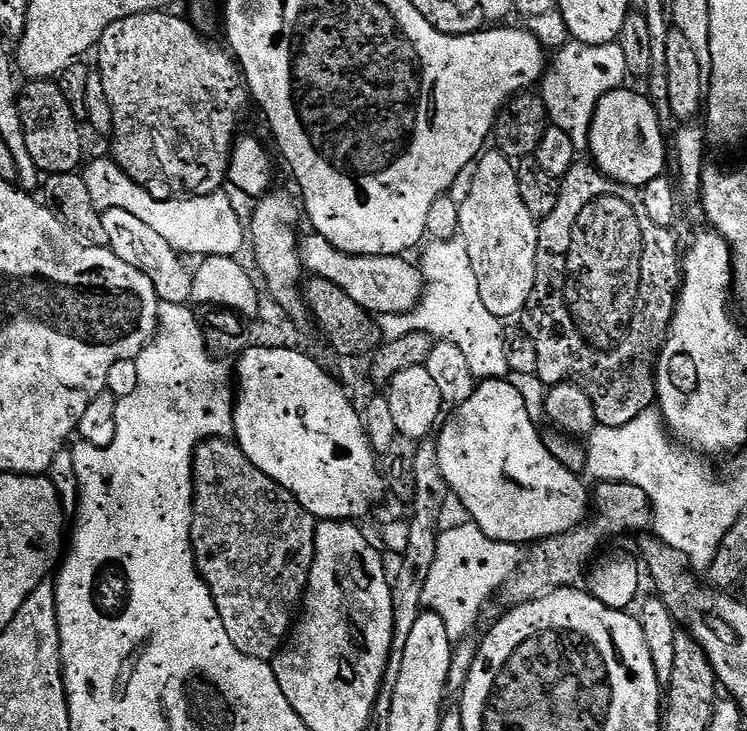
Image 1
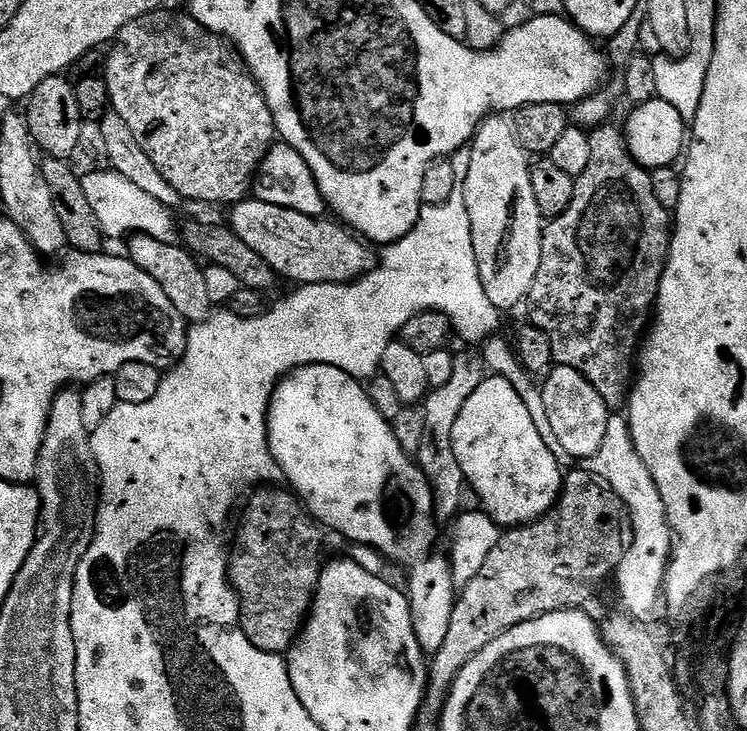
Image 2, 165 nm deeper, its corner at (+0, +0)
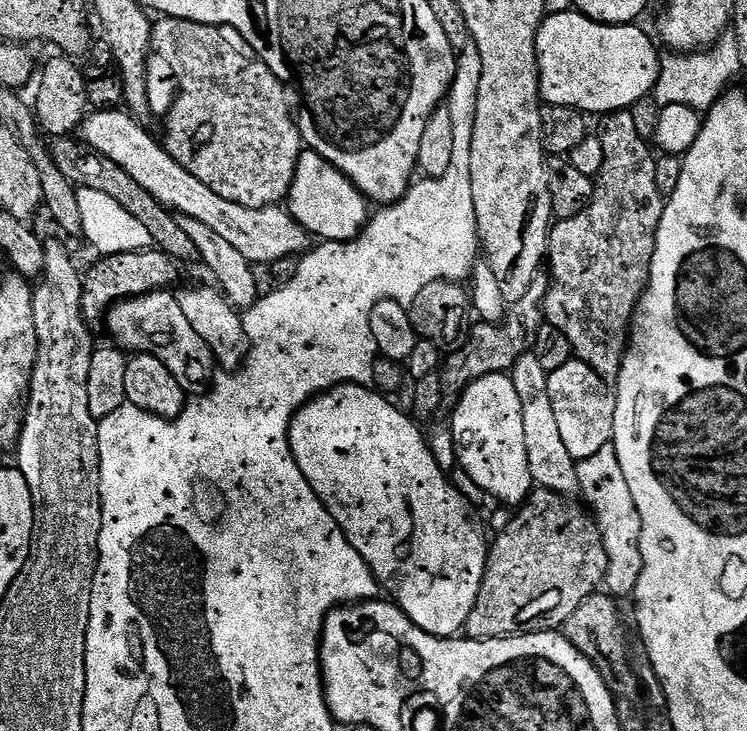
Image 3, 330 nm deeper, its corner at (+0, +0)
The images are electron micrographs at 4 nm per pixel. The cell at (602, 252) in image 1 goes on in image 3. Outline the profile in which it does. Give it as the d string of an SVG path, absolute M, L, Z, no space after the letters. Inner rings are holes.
M628 110L623 112L610 112L599 117L600 129L598 135L602 142L602 151L604 153L604 161L602 162L602 170L594 178L596 189L592 195L592 200L586 206L586 210L582 210L582 214L578 214L574 218L566 218L565 220L556 220L553 223L548 234L548 254L546 257L547 267L552 267L550 271L550 283L548 293L544 299L544 319L547 323L553 324L569 339L572 347L572 355L575 359L590 366L598 377L605 381L608 385L615 385L616 379L620 376L620 371L624 365L624 354L628 351L628 341L630 339L630 329L632 321L636 315L636 307L639 306L640 300L644 296L644 291L648 289L648 279L650 278L650 266L654 262L654 246L656 245L656 235L658 234L658 226L662 222L662 214L664 213L665 197L658 194L658 186L654 186L654 166L656 165L656 156L650 147L649 141L642 135L638 134L638 129L634 126L634 120Z

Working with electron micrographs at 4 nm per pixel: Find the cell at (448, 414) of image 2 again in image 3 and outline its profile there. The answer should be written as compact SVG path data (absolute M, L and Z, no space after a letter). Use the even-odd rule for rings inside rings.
M537 274L534 282L530 282L528 292L522 294L522 298L509 307L503 322L499 324L473 323L468 330L467 338L443 357L438 375L444 387L445 405L455 405L460 395L471 384L478 382L478 378L486 378L490 374L499 372L511 373L514 362L518 362L520 355L533 347L533 336L536 335L541 324L545 323L544 299L548 293L549 283L547 275Z

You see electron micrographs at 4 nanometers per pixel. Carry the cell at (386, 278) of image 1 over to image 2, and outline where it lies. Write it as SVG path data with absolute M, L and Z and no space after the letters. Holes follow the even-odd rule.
M245 198L239 204L231 205L232 221L230 227L236 235L254 250L254 254L262 254L277 277L293 280L293 285L306 284L346 284L350 280L357 280L369 271L368 252L365 241L357 238L347 227L339 223L331 224L328 218L317 218L298 214L298 210L290 210L282 206L270 206L270 202L262 202L255 198Z

